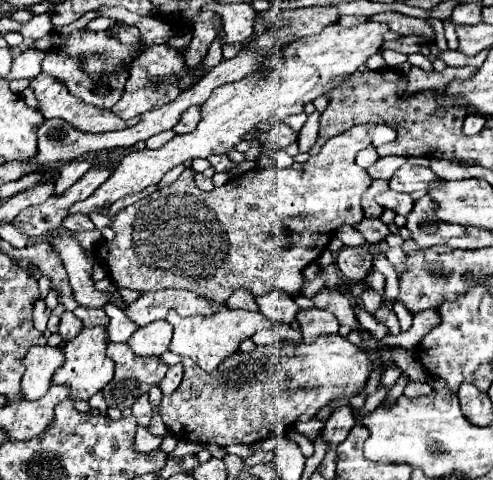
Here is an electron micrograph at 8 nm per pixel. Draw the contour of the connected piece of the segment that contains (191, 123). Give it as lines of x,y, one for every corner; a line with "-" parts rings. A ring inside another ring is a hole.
192,106
188,108
182,118
178,120
178,124
172,128
176,134
186,134
186,132
192,132
200,122
200,106

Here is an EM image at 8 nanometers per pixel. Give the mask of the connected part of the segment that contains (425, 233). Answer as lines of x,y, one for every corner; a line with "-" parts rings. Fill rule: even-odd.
424,196
414,202
412,212
406,218
406,228
412,232
412,238
420,248
430,248
436,244
448,242
452,236
462,236
464,226
444,222
436,216
436,204
430,196

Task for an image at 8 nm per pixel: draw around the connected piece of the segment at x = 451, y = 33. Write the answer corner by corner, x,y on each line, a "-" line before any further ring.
443,21
443,25
448,48
452,50
457,50
459,44
455,31
455,25
446,21

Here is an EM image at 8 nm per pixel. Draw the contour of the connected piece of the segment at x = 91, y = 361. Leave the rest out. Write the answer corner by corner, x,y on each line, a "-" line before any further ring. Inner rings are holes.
102,326
96,328
82,328
82,332
64,342
64,356
66,362
54,372
54,384
66,384
70,388
70,396
72,398
80,398
80,400
88,400
92,398
96,392
100,392
114,376
114,362
106,356
106,346
108,346
108,332

